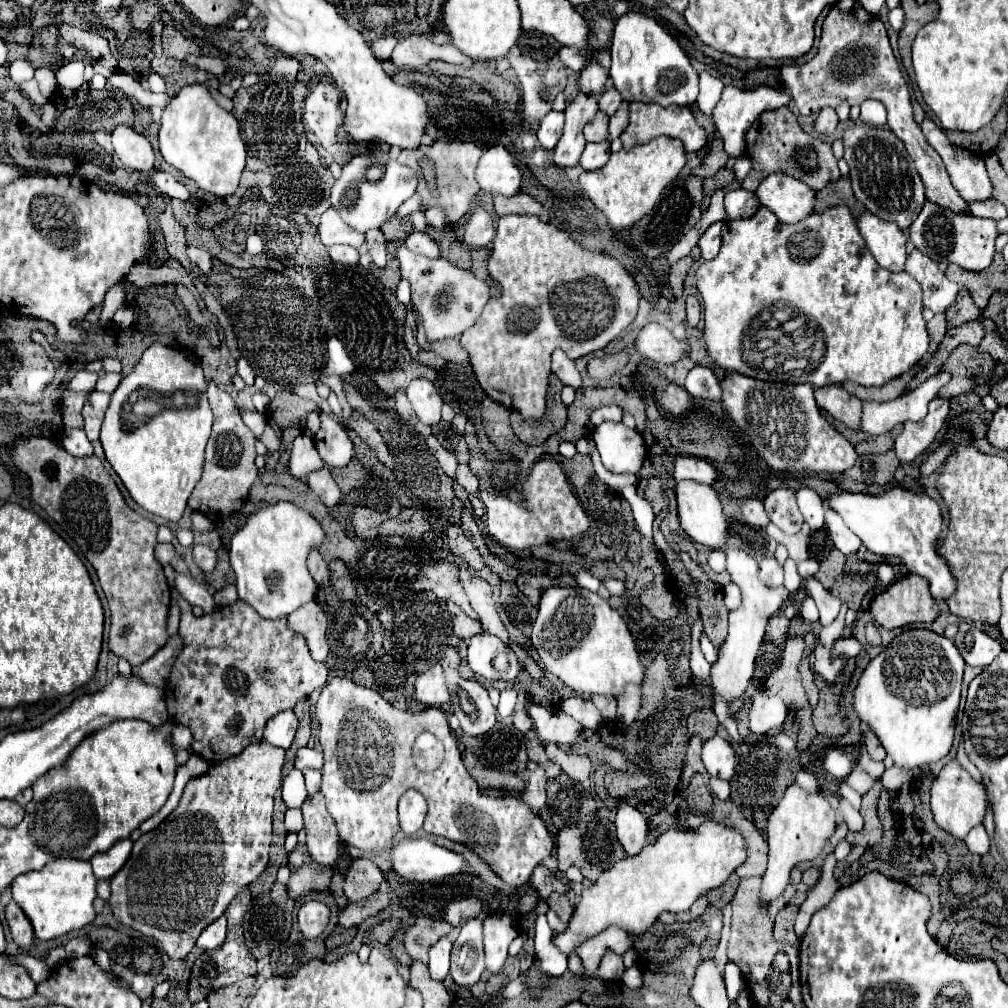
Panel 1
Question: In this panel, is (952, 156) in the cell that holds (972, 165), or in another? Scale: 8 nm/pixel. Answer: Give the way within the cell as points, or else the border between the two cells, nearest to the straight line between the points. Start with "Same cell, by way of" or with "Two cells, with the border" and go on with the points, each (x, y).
Same cell, by way of (958, 169)

